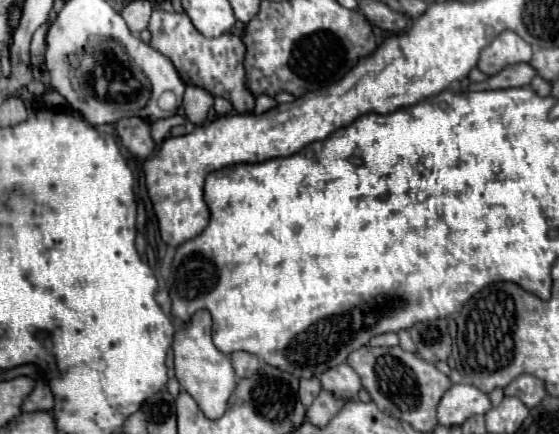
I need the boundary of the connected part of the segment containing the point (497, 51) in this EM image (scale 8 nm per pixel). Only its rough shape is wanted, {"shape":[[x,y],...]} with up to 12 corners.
{"shape":[[501,32],[477,68],[493,76],[531,60],[531,46],[515,32]]}

